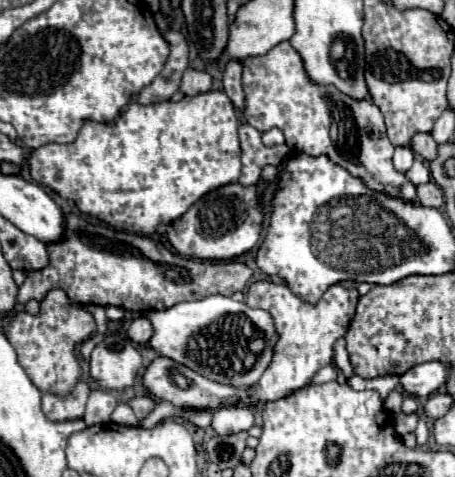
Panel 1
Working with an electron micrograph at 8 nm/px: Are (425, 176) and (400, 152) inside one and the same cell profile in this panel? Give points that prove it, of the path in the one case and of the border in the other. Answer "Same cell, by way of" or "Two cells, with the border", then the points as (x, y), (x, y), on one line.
Two cells, with the border (405, 174), (407, 173), (407, 171), (409, 171), (409, 169), (411, 169), (415, 155)

